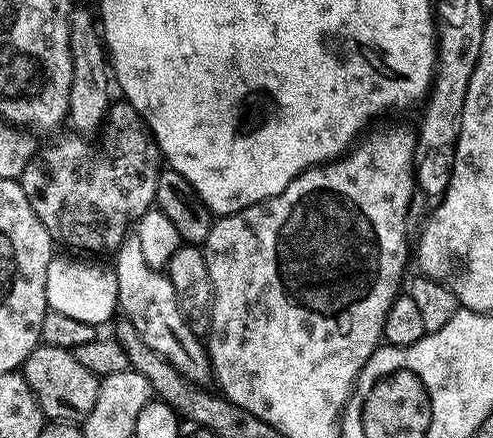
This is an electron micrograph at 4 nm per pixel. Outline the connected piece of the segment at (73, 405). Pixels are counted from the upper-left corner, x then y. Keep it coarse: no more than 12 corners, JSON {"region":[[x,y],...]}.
{"region":[[39,343],[20,371],[47,420],[81,422],[99,377]]}

